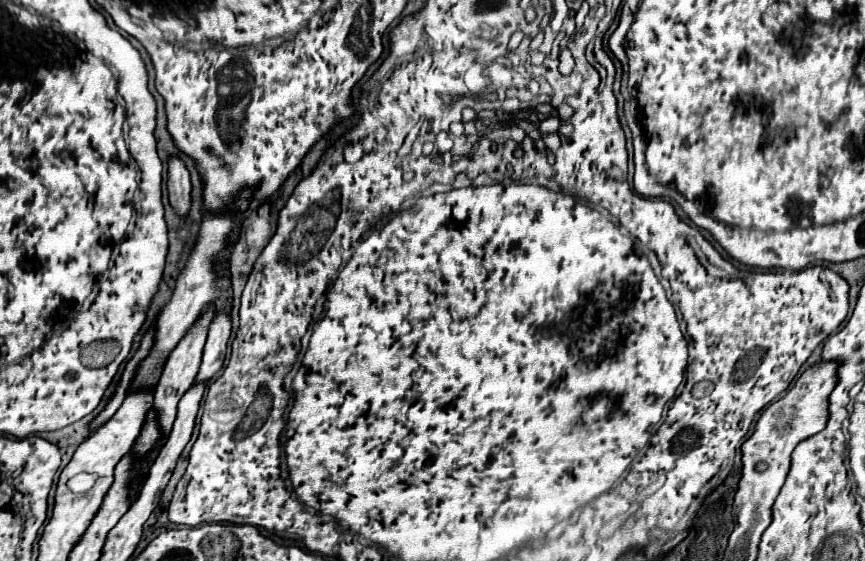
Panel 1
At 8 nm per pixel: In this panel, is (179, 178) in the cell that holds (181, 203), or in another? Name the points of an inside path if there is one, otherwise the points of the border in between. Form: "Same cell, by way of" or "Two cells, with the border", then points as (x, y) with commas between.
Same cell, by way of (178, 190)

